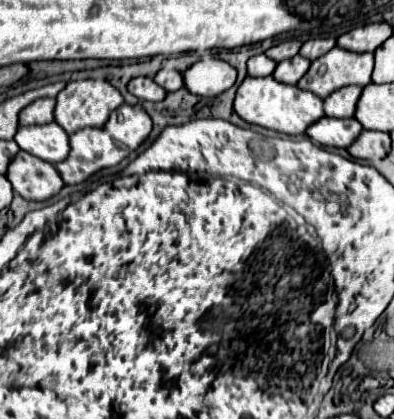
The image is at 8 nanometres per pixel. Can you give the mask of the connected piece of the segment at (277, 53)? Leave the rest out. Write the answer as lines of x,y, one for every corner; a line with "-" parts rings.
288,39
288,41
284,41
284,43
280,43
280,45
276,45
276,47
272,47
272,49
268,49
266,51
266,55
272,59
272,61
284,61
284,59
292,59
294,55
298,55
298,51
300,51
300,41
298,39

